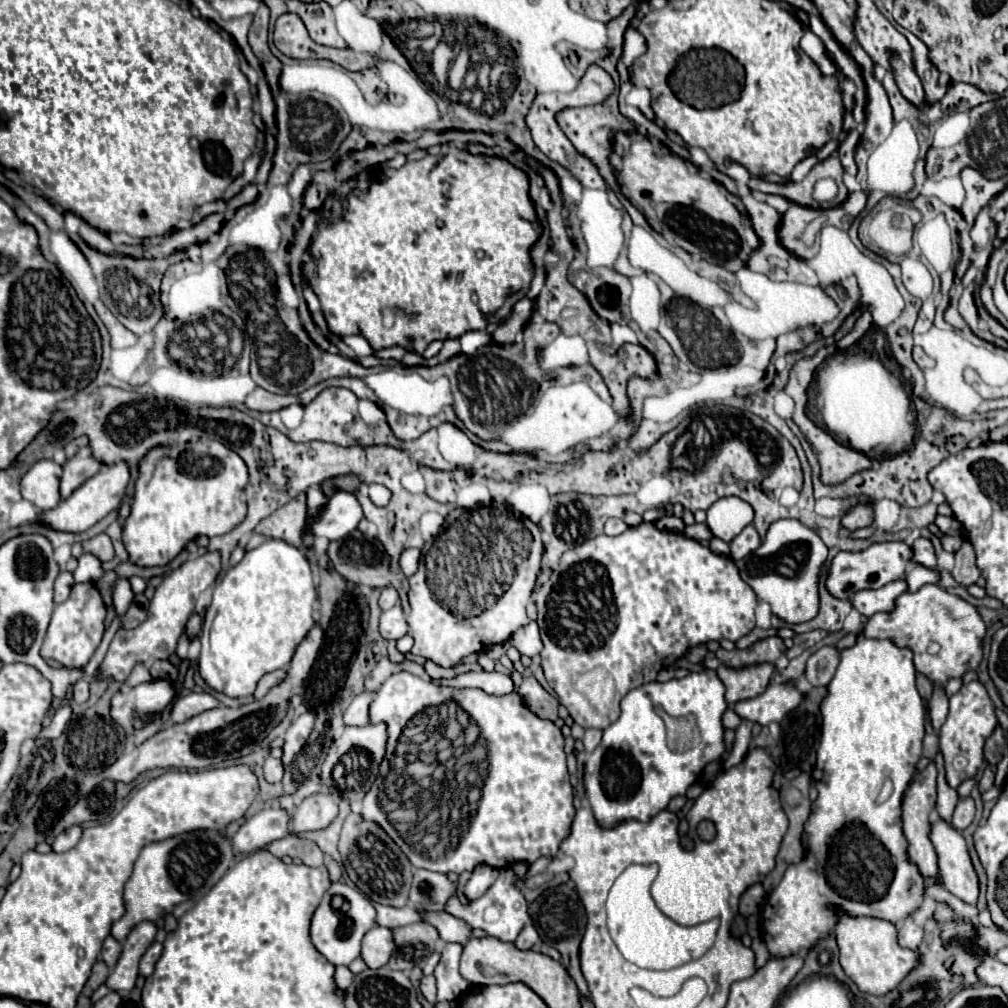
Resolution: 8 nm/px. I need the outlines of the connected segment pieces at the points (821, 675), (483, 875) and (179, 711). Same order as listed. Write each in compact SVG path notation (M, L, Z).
M834 646L820 648L818 652L814 652L808 658L806 672L804 672L806 680L812 686L826 686L832 680L832 676L834 676L838 660L840 660L840 654L838 654L838 650Z
M480 864L478 868L474 868L470 880L464 886L464 896L468 898L468 902L478 900L494 884L496 878L498 878L498 870L496 868L490 868L486 864Z
M192 692L192 694L176 698L176 702L172 704L172 710L170 710L170 720L180 724L180 722L186 722L212 708L218 708L218 700L214 696L210 696L206 692Z

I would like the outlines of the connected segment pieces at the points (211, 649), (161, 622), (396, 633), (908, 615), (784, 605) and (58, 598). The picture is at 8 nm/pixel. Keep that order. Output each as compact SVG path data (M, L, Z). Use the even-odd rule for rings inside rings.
M268 538L258 548L244 554L242 562L226 572L222 580L214 586L212 604L208 606L202 624L202 652L198 670L204 682L216 692L224 692L230 698L252 696L258 680L278 668L286 668L298 648L298 644L306 638L308 630L314 626L312 606L316 602L316 586L312 578L310 564L306 556L286 544L284 540Z
M206 552L204 556L198 556L194 560L186 560L178 570L168 574L162 584L156 588L156 596L150 602L148 618L138 624L132 630L118 628L116 636L110 642L110 648L100 664L98 678L112 678L116 682L124 682L130 676L130 670L136 664L150 666L154 660L168 658L176 650L176 642L182 634L182 628L186 620L192 616L198 596L216 582L220 572L220 554L218 552Z
M400 604L386 610L386 612L382 612L382 616L380 616L380 634L382 634L382 638L400 640L402 636L406 636L406 632L408 632L408 624L404 620Z
M926 584L914 594L904 592L898 596L892 612L874 614L868 618L864 634L868 638L890 638L898 646L908 646L914 652L916 670L924 674L932 684L944 688L950 678L962 678L968 670L976 670L982 662L986 622L978 606L966 602L956 594L948 594L946 588L938 584ZM930 642L940 644L940 652L936 656L928 654Z
M776 520L770 524L760 548L748 554L742 560L736 560L740 578L756 592L758 602L766 602L772 608L772 614L786 624L802 624L816 618L820 610L820 570L828 558L828 548L822 538L808 526L798 520ZM794 546L806 546L808 556L802 566L796 566L788 550Z
M60 572L60 576L56 578L56 584L54 584L54 602L64 602L70 594L74 586L74 578L70 572Z

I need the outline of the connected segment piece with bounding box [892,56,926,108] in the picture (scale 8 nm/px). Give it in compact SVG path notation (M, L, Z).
M894 56L894 58L892 58L892 68L894 68L896 82L898 82L898 88L900 88L902 96L904 96L908 102L912 102L914 106L924 108L926 98L924 98L922 82L920 82L920 78L916 76L914 68L910 68L908 64L904 64L900 56Z

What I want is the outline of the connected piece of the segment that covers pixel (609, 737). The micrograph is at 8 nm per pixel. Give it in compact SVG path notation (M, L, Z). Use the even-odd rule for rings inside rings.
M704 670L700 674L690 672L680 680L674 678L664 684L642 684L630 690L620 706L620 718L604 730L602 742L590 754L584 768L588 802L596 820L608 828L628 818L638 822L652 820L668 806L670 798L686 794L706 764L720 760L724 754L722 714L728 706L724 700L724 684L714 670ZM656 708L674 718L694 714L700 740L684 752L670 752L666 746L666 728Z

